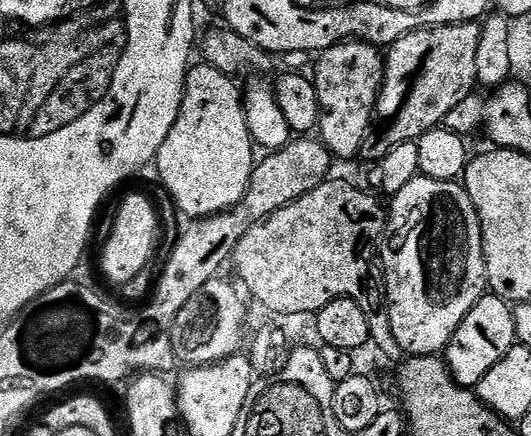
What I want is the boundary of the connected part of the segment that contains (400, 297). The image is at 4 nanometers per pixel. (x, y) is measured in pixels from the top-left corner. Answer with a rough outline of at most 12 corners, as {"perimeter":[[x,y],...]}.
{"perimeter":[[421,175],[379,246],[401,354],[447,350],[488,289],[459,180]]}

